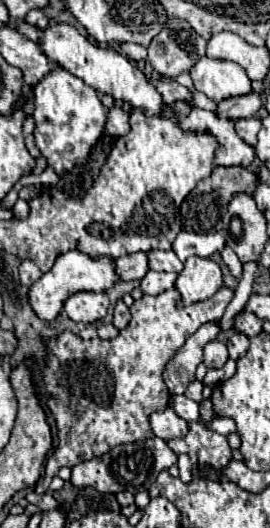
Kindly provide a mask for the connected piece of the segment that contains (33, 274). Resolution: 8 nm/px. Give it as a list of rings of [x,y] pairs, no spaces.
[[[21,261],[21,265],[19,265],[21,285],[31,287],[39,277],[41,277],[41,271],[39,271],[39,267],[33,261]]]

